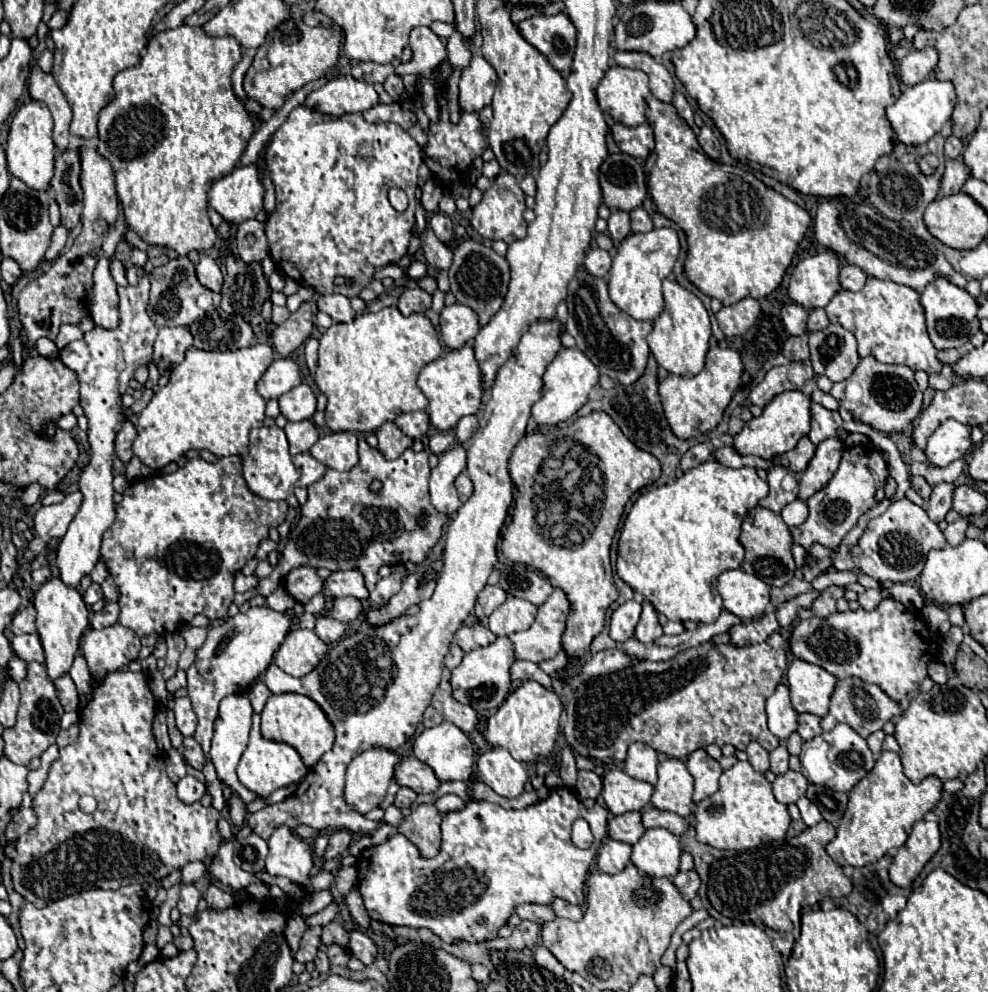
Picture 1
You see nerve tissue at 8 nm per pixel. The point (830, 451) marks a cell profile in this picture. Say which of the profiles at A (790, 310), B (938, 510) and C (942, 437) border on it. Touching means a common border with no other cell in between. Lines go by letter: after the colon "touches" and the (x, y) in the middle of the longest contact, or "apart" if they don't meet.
A: apart
B: apart
C: apart

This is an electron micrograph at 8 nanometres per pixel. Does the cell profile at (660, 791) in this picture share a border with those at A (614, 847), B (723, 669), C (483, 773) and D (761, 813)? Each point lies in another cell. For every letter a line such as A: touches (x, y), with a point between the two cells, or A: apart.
A: apart
B: touches (674, 758)
C: apart
D: touches (691, 811)

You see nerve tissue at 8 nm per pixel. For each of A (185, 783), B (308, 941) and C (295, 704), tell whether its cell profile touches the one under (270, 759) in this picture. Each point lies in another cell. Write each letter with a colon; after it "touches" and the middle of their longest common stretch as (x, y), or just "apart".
A: apart
B: apart
C: touches (282, 742)

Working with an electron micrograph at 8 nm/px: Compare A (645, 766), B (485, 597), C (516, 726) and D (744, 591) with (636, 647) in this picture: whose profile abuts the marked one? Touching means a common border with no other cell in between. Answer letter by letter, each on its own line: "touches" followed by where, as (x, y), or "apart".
A: apart
B: apart
C: apart
D: touches (733, 614)

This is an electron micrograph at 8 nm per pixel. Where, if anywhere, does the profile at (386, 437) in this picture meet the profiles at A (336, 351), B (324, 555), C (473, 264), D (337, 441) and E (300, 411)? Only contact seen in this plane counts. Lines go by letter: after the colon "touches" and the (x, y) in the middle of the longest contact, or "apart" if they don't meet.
A: touches (383, 424)
B: touches (394, 458)
C: apart
D: apart
E: apart

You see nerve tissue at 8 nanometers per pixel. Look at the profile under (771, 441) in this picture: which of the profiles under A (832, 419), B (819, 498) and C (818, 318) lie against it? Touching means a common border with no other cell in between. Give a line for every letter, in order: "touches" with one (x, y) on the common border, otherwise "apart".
A: touches (809, 419)
B: apart
C: apart

